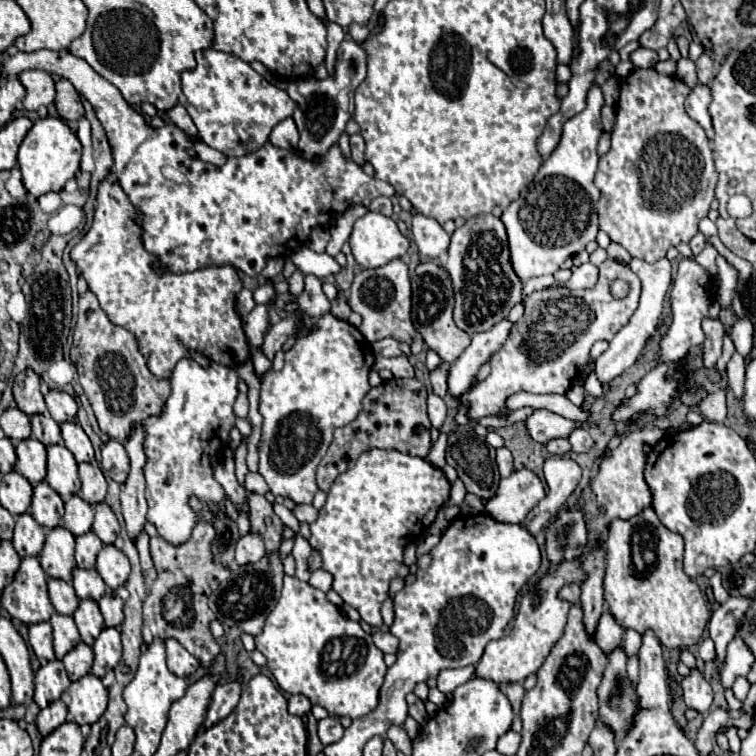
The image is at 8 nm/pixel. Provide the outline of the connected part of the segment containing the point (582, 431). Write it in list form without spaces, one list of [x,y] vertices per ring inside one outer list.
[[[578,424],[572,432],[570,432],[570,436],[568,436],[568,442],[570,442],[570,446],[572,446],[572,452],[574,454],[580,454],[580,452],[588,452],[590,448],[592,448],[592,438],[590,438],[590,434],[588,434],[588,430],[582,426],[582,424]]]

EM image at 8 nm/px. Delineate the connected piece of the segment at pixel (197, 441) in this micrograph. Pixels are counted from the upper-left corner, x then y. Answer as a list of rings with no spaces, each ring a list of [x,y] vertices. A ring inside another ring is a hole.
[[[180,358],[172,370],[172,396],[168,398],[164,412],[158,418],[146,418],[144,426],[146,426],[146,500],[148,500],[148,520],[156,526],[158,534],[162,538],[166,538],[172,544],[182,544],[188,536],[190,530],[194,528],[194,522],[198,520],[198,516],[194,514],[194,510],[190,510],[186,506],[186,498],[190,494],[198,496],[204,502],[204,516],[208,522],[212,522],[212,514],[208,512],[208,502],[218,502],[224,508],[224,490],[222,486],[218,486],[218,482],[212,478],[212,466],[210,466],[210,458],[214,454],[220,454],[226,448],[226,440],[228,440],[228,432],[236,422],[236,416],[232,412],[232,404],[238,396],[238,374],[234,366],[224,366],[218,362],[210,360],[210,366],[204,368],[198,362],[194,362],[192,358]]]

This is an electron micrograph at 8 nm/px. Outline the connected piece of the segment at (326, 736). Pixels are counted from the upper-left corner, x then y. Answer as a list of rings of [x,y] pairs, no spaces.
[[[328,716],[328,718],[318,720],[318,736],[324,746],[338,742],[342,738],[342,734],[344,734],[344,728],[336,716]]]

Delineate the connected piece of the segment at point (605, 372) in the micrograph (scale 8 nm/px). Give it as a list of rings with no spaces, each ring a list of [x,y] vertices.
[[[632,258],[628,266],[642,280],[642,296],[640,296],[640,304],[638,304],[636,312],[632,314],[632,318],[628,320],[628,324],[622,330],[618,330],[618,334],[610,342],[610,348],[604,354],[600,354],[600,358],[596,360],[596,376],[598,376],[598,380],[604,386],[610,384],[622,372],[626,372],[636,362],[636,356],[642,352],[646,338],[656,330],[656,324],[660,320],[660,314],[662,314],[666,292],[668,292],[670,284],[672,284],[672,266],[670,266],[668,258],[660,258],[654,264],[648,264],[648,262],[642,262],[638,258]]]

